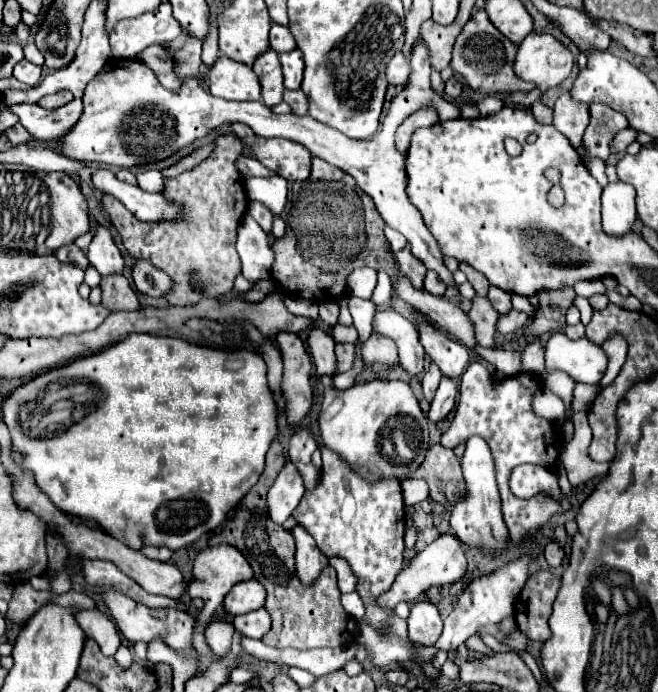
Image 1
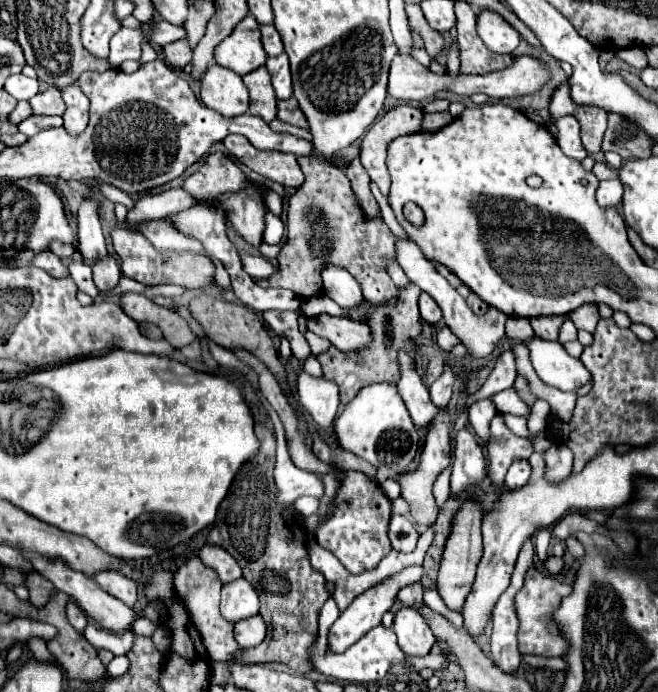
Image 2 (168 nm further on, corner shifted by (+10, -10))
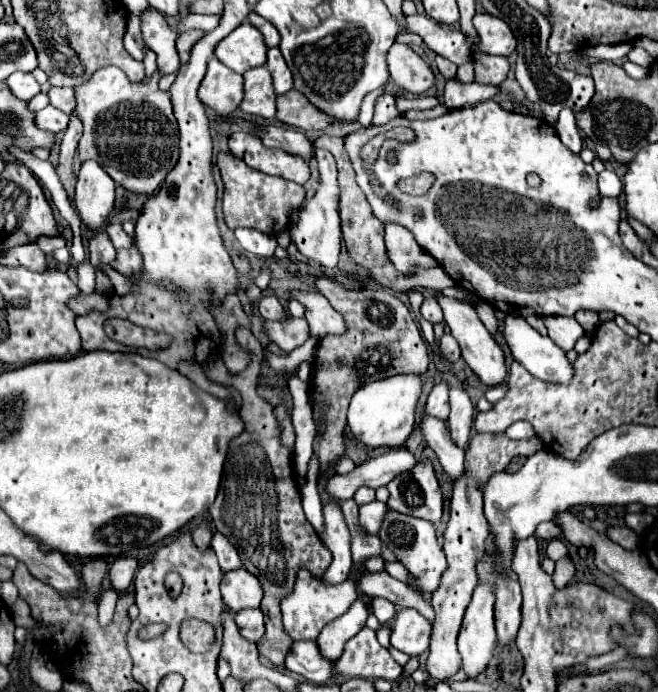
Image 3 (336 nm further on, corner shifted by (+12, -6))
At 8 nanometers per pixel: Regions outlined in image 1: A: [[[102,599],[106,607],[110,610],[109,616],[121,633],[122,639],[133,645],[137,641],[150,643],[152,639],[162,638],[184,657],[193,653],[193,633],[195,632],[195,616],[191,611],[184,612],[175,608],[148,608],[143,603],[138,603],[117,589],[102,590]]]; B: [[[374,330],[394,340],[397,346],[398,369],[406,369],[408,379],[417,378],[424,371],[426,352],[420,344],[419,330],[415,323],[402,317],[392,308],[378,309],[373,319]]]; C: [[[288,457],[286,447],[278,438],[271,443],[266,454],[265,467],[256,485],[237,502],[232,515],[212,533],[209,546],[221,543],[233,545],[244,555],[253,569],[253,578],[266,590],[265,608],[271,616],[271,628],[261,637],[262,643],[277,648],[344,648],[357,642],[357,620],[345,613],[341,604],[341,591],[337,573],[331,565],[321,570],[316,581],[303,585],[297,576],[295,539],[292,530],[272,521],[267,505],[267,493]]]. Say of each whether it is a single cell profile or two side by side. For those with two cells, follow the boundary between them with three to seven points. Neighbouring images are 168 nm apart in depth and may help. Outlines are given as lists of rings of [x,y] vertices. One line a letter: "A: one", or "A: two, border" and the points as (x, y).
A: one
B: one
C: one

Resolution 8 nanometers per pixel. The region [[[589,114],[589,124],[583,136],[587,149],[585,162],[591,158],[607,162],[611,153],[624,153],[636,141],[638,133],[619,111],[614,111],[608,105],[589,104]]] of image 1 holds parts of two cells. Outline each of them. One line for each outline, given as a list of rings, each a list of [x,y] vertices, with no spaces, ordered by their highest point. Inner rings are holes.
[[[589,104],[590,120],[583,136],[587,149],[585,162],[599,158],[603,162],[609,159],[610,142],[619,132],[629,127],[626,117],[612,107],[603,104]]]
[[[628,127],[622,131],[619,131],[614,137],[612,142],[610,142],[610,152],[611,153],[624,153],[627,150],[627,147],[636,141],[636,135],[638,133]]]

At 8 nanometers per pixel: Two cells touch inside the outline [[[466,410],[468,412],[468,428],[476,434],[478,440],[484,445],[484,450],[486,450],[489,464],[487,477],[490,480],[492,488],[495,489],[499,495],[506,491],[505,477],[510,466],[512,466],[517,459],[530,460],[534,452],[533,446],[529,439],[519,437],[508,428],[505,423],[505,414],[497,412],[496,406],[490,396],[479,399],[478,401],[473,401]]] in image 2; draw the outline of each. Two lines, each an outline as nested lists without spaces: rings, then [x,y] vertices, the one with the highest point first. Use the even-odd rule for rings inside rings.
[[[487,396],[487,398],[473,401],[466,410],[468,412],[468,428],[476,434],[482,444],[488,442],[490,420],[497,415],[497,409],[491,397]]]
[[[505,414],[497,415],[490,420],[489,439],[484,444],[488,460],[487,477],[497,494],[506,491],[505,477],[510,466],[517,459],[530,460],[534,452],[531,441],[514,434],[505,423]]]

